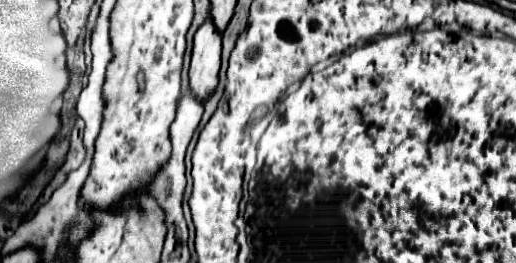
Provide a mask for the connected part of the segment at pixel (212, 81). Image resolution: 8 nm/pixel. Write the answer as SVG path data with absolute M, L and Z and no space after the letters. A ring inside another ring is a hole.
M208 18L194 36L194 52L188 70L190 90L202 102L206 102L216 92L220 50L222 50L222 36L216 32L212 20Z

